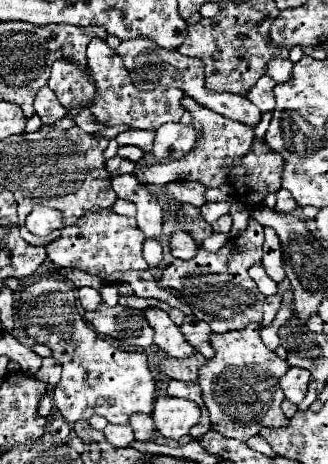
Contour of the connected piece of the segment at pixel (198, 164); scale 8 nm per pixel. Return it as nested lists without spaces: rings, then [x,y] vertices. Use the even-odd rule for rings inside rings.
[[[186,95],[182,97],[182,107],[192,113],[192,127],[196,131],[194,149],[178,161],[146,165],[144,169],[136,171],[136,177],[146,185],[150,183],[166,185],[172,181],[198,181],[206,187],[218,187],[226,183],[226,165],[230,165],[230,161],[238,161],[238,157],[242,157],[246,149],[250,149],[254,139],[254,129],[250,129],[248,125],[238,125],[236,121],[230,121],[226,117],[220,117],[214,111],[198,105],[192,97],[186,97]]]

